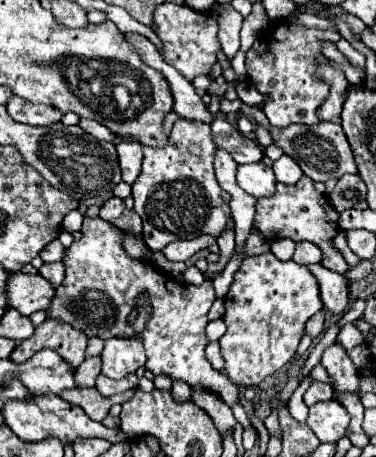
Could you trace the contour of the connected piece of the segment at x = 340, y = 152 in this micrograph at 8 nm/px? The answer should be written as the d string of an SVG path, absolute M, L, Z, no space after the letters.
M248 106L246 110L250 114L250 118L254 118L262 128L266 128L272 134L272 140L276 146L280 146L284 150L284 154L288 154L292 160L298 162L298 166L302 168L302 172L306 176L310 176L314 182L328 182L332 178L340 178L344 174L354 174L358 172L356 164L354 164L354 154L350 150L350 144L342 132L340 124L334 122L320 122L314 126L306 126L306 124L290 124L286 128L274 128L268 118L264 116L264 112L256 106Z

